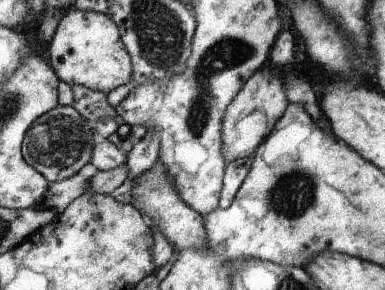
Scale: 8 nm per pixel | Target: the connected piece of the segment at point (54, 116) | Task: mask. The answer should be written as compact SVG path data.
M57 105L37 118L24 134L25 162L54 183L68 179L89 163L93 147L93 130L73 105Z

